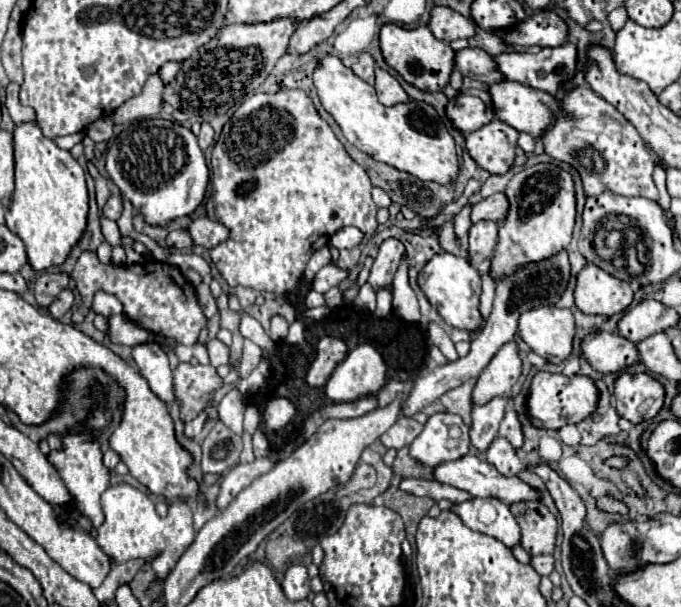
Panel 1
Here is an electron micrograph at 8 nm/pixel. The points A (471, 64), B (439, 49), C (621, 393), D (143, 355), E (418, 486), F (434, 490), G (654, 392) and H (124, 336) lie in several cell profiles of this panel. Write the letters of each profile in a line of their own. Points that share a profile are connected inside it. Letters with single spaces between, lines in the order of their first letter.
A
B
C G
D
E F
H

